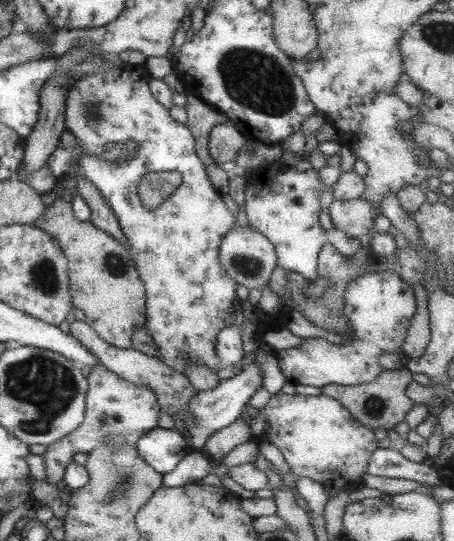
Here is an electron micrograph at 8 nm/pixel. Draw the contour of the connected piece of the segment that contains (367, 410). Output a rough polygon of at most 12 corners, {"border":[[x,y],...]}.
{"border":[[400,365],[373,381],[321,386],[357,423],[387,431],[403,423],[414,401]]}

